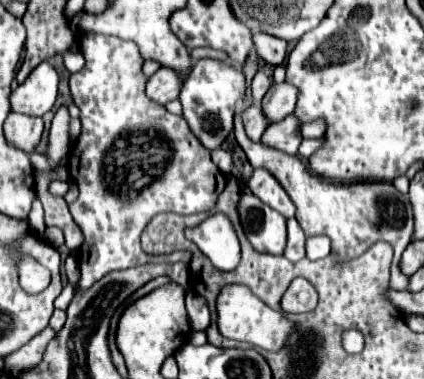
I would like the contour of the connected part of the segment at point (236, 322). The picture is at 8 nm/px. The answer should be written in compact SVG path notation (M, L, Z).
M241 284L225 286L225 290L221 290L221 294L217 296L217 326L225 338L249 342L269 352L281 350L289 336L297 330L297 324L291 324L291 320L285 318L281 312L265 306L257 296L251 294L247 286Z

